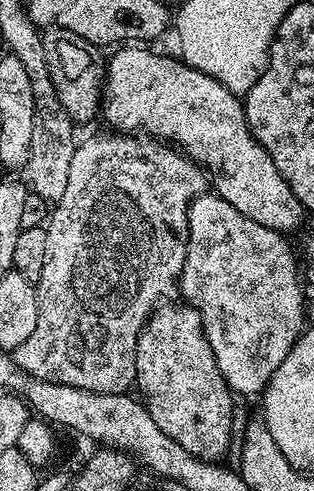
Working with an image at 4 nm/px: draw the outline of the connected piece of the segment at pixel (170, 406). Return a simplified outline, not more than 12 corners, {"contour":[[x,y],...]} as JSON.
{"contour":[[185,302],[136,341],[136,391],[194,458],[227,458],[234,399]]}

